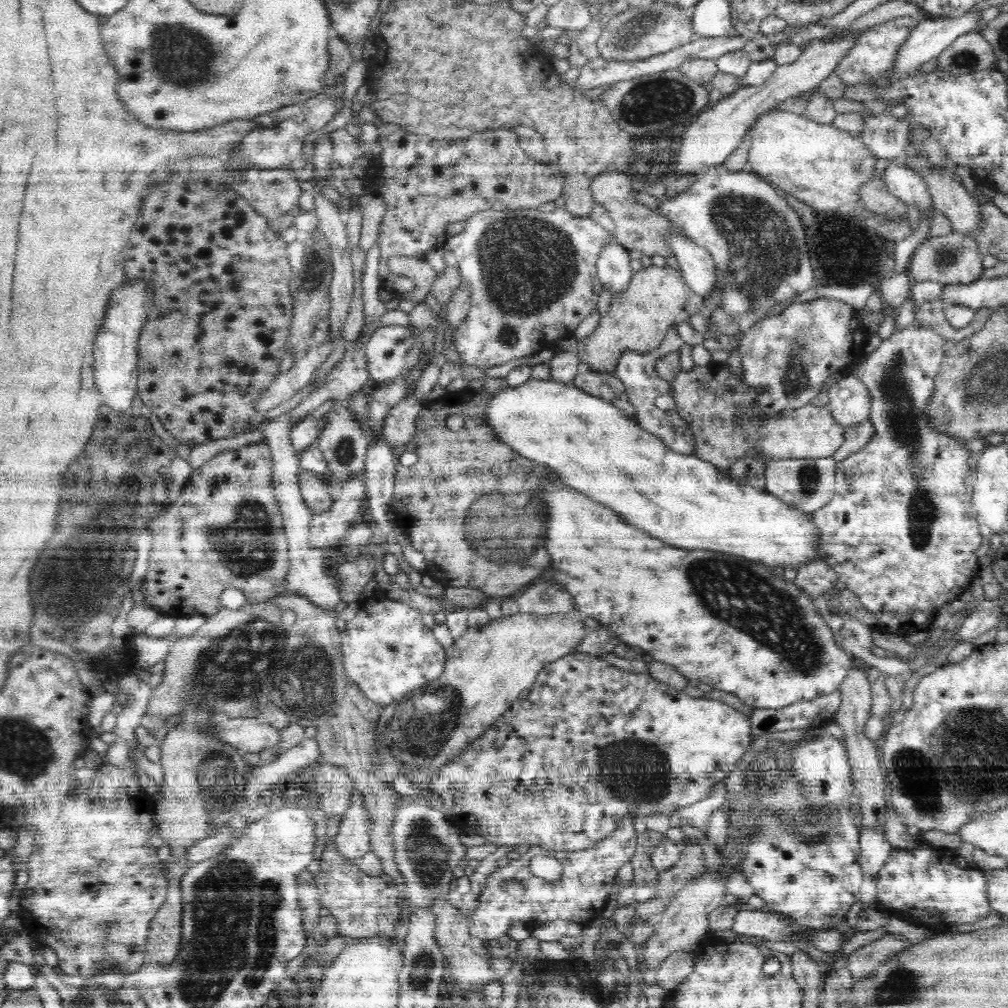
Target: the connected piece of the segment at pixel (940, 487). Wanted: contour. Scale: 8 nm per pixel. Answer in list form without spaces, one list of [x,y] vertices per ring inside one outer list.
[[[913,322],[904,329],[896,329],[888,339],[883,340],[869,356],[866,356],[859,378],[868,387],[870,393],[869,419],[874,425],[874,435],[862,450],[837,462],[833,499],[826,506],[820,507],[810,514],[819,538],[818,555],[836,572],[839,581],[846,584],[846,589],[858,596],[864,608],[874,614],[876,622],[878,622],[875,625],[875,631],[898,634],[902,638],[906,638],[914,632],[931,629],[932,622],[942,604],[965,598],[979,567],[977,552],[982,546],[983,537],[978,530],[980,523],[977,521],[975,507],[972,504],[974,479],[972,478],[972,469],[968,466],[971,451],[966,449],[966,441],[940,432],[933,424],[929,424],[926,417],[927,404],[933,395],[934,379],[944,362],[948,346],[949,344],[936,331]]]

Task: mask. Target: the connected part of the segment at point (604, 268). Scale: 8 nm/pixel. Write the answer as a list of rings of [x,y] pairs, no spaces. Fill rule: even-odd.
[[[616,238],[605,244],[597,260],[597,275],[600,283],[608,288],[612,296],[627,289],[632,278],[630,250],[618,243]]]

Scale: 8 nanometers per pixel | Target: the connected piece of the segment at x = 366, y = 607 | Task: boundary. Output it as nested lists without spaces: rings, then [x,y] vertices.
[[[382,598],[367,599],[361,603],[361,609],[348,622],[341,624],[341,652],[344,657],[346,676],[352,679],[363,695],[382,707],[402,702],[406,694],[424,688],[426,684],[434,682],[444,670],[445,649],[439,645],[432,630],[423,623],[424,613],[396,600]]]

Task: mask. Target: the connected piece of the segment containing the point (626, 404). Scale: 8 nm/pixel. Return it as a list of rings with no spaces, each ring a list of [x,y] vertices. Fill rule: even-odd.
[[[582,369],[574,378],[576,387],[590,395],[596,395],[624,411],[630,418],[635,418],[635,409],[625,393],[624,385],[612,374],[598,373]]]

